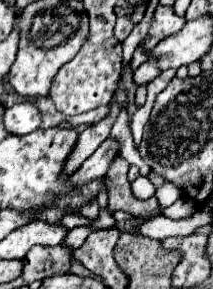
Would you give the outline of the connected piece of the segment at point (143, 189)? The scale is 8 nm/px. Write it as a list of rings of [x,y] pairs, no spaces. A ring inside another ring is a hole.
[[[138,176],[130,186],[132,186],[132,194],[140,200],[146,200],[146,198],[154,196],[154,192],[156,192],[156,188],[152,186],[150,180],[146,180],[146,176]]]

